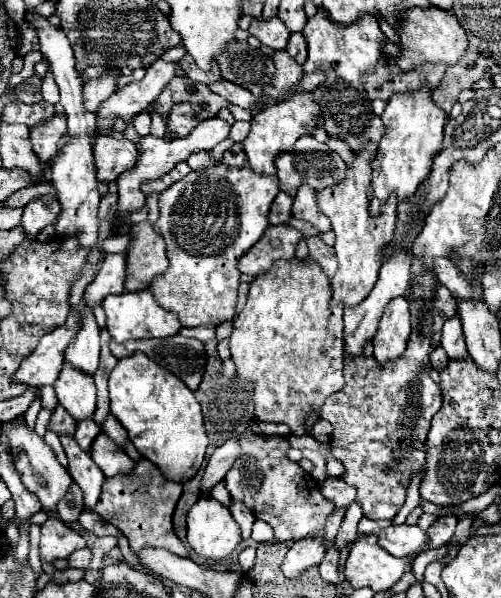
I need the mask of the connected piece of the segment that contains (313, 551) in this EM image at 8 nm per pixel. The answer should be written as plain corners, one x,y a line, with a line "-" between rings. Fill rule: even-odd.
321,536
299,540
289,548
281,564
281,570
287,578
297,578
305,568
317,566
323,560
323,556
325,556
325,542

